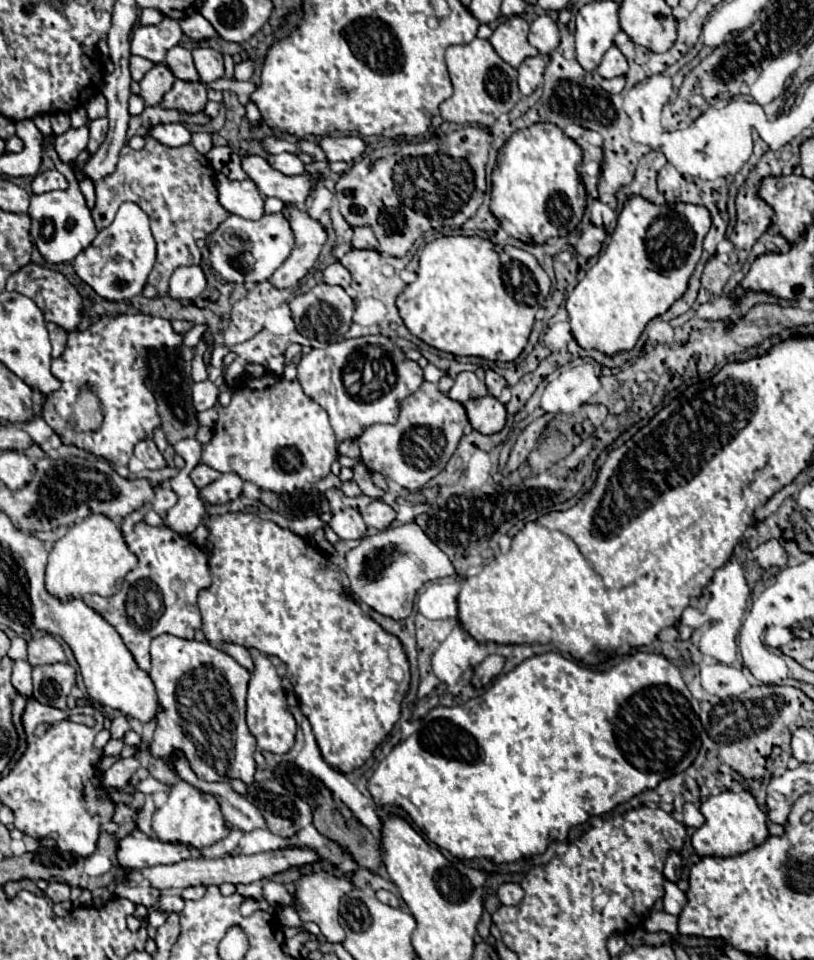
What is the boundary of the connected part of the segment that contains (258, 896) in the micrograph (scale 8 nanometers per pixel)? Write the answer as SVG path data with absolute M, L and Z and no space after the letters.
M254 881L254 883L248 883L248 885L238 885L236 891L244 897L250 897L250 899L256 899L256 901L262 901L264 895L262 895L262 881Z

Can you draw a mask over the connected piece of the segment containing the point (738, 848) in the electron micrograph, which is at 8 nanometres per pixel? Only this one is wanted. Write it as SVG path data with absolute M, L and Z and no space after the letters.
M722 791L720 795L708 797L700 805L700 813L704 815L704 825L698 827L692 833L692 847L700 857L734 857L738 853L750 851L758 845L762 845L768 839L768 827L766 827L766 815L760 811L756 799L752 793L732 793Z

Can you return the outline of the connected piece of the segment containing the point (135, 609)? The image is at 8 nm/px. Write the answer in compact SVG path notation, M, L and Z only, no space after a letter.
M138 523L136 541L130 549L138 557L138 567L132 569L122 583L122 589L112 597L86 597L86 603L100 613L122 637L124 645L132 653L136 665L148 671L150 641L162 633L170 633L182 639L194 639L194 631L202 627L198 611L198 593L212 583L208 571L208 559L200 547L169 528Z

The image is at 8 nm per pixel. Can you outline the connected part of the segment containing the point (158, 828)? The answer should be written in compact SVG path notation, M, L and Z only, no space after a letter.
M178 779L172 785L172 791L170 791L166 805L156 809L156 813L152 815L152 829L154 829L158 841L190 845L192 849L208 847L208 845L224 839L230 831L230 827L228 827L228 823L220 811L218 801L212 795L200 793L198 789L194 789L192 785L188 785L182 779Z

